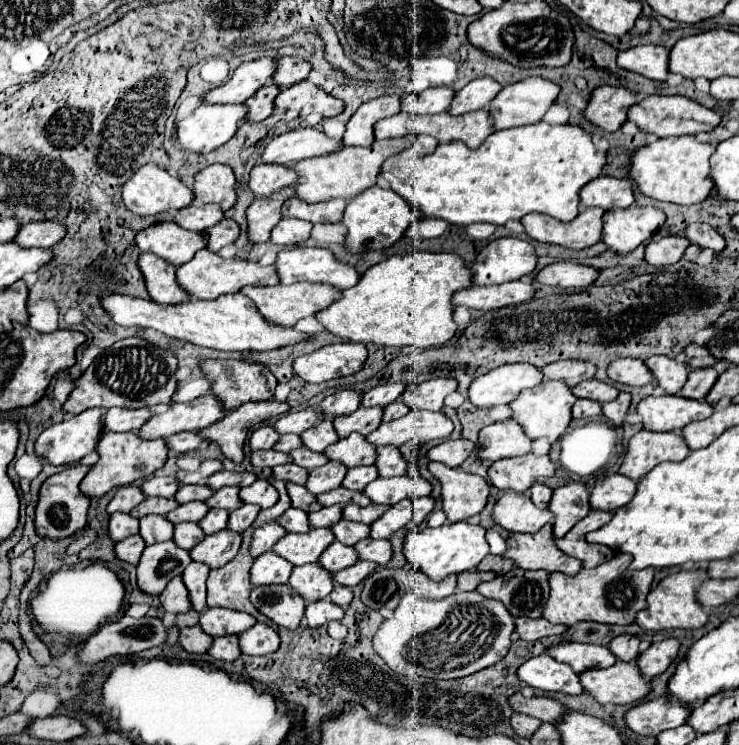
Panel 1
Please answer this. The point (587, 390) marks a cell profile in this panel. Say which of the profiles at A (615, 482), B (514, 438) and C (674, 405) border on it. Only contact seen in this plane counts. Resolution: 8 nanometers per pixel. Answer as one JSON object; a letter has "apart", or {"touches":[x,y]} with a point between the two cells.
{"A":"apart","B":"apart","C":"apart"}

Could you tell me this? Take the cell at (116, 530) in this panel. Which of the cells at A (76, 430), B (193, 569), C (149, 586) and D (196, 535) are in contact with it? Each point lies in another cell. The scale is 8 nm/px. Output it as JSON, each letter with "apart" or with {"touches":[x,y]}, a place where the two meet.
{"A":"apart","B":"apart","C":"apart","D":"apart"}

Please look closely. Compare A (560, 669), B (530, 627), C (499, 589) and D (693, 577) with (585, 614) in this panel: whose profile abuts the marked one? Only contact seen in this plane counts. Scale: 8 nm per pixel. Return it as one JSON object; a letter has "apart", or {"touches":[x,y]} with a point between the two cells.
{"A":"apart","B":{"touches":[553,623]},"C":{"touches":[548,594]},"D":{"touches":[644,606]}}

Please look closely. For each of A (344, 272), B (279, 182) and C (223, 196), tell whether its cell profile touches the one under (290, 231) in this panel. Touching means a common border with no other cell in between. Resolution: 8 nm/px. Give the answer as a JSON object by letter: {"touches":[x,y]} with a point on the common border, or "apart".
{"A":{"touches":[291,246]},"B":"apart","C":"apart"}

